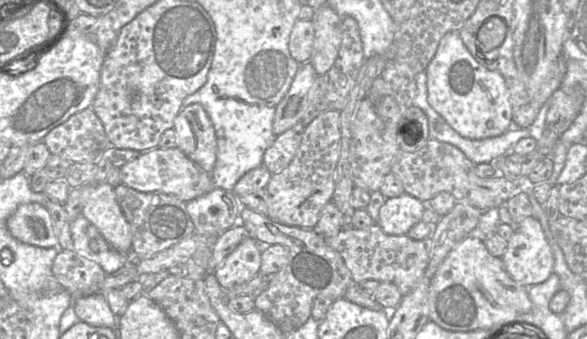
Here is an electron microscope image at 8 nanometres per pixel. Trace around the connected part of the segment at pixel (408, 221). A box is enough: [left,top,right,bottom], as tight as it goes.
[376,194,425,235]

